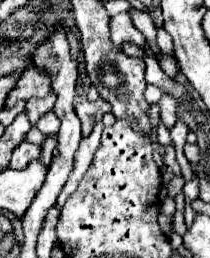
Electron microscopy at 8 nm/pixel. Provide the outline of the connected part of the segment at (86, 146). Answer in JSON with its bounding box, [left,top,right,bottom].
[57,122,103,208]

